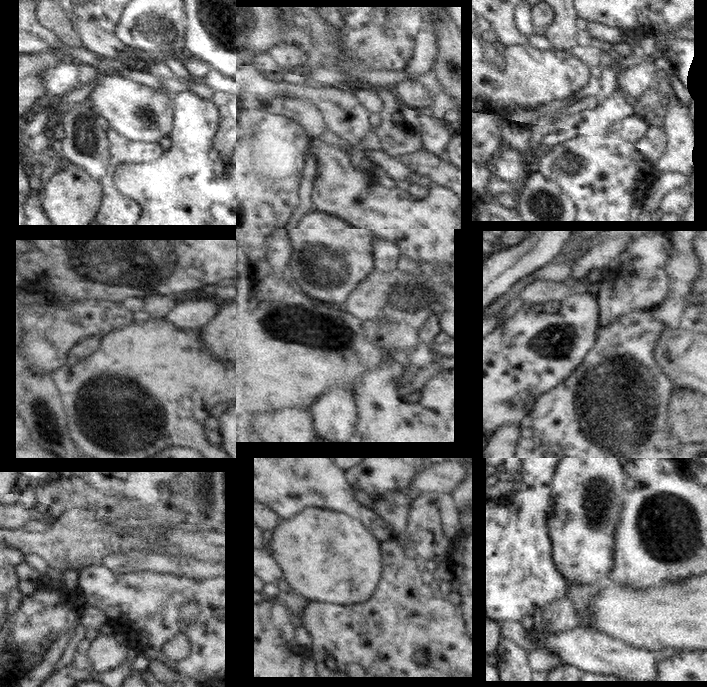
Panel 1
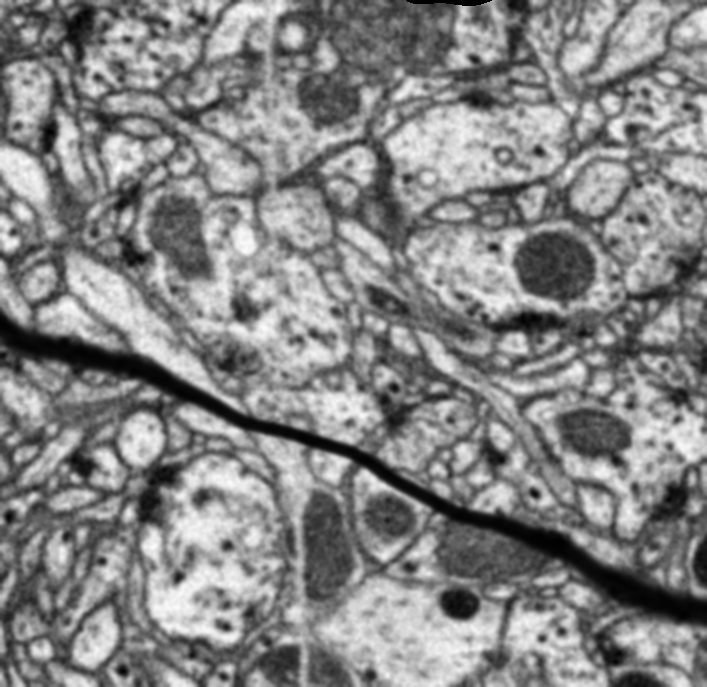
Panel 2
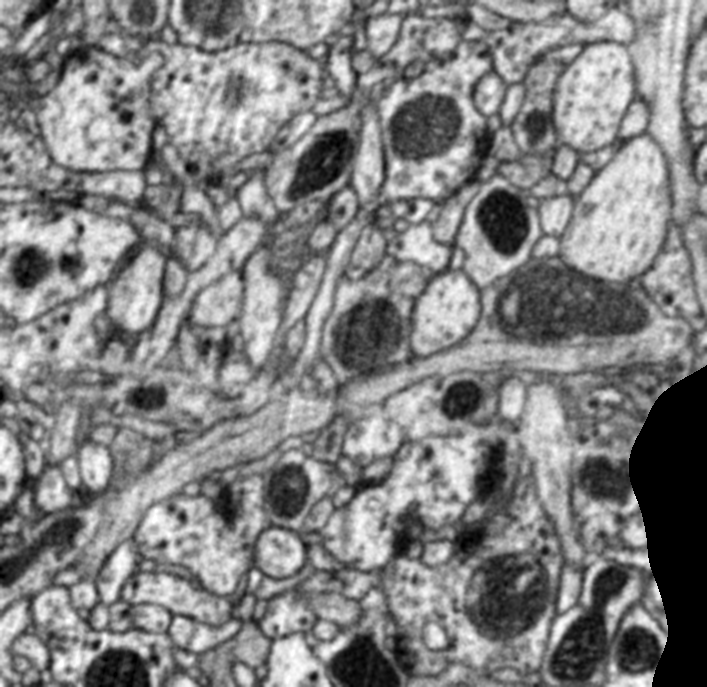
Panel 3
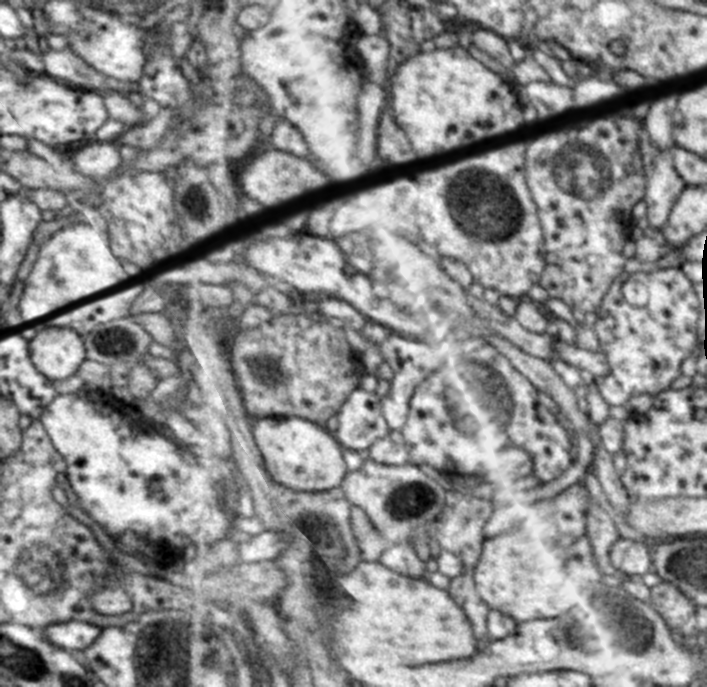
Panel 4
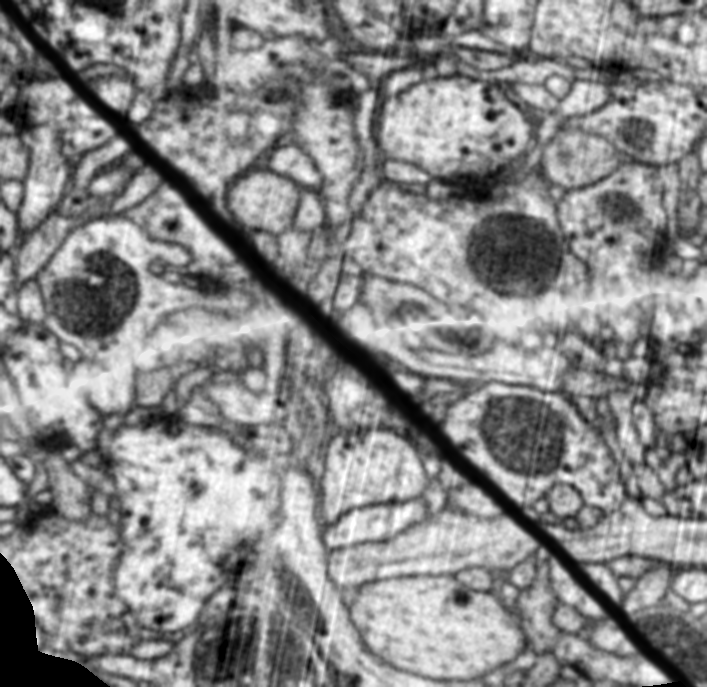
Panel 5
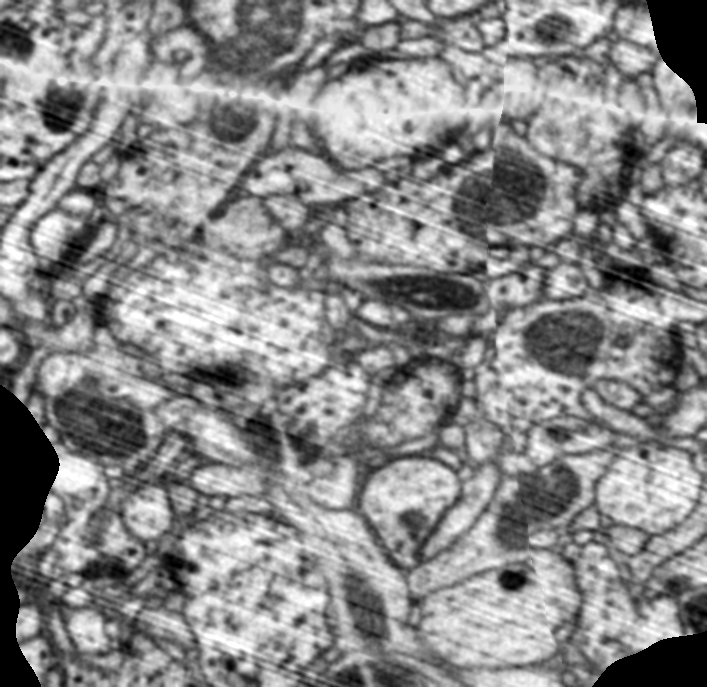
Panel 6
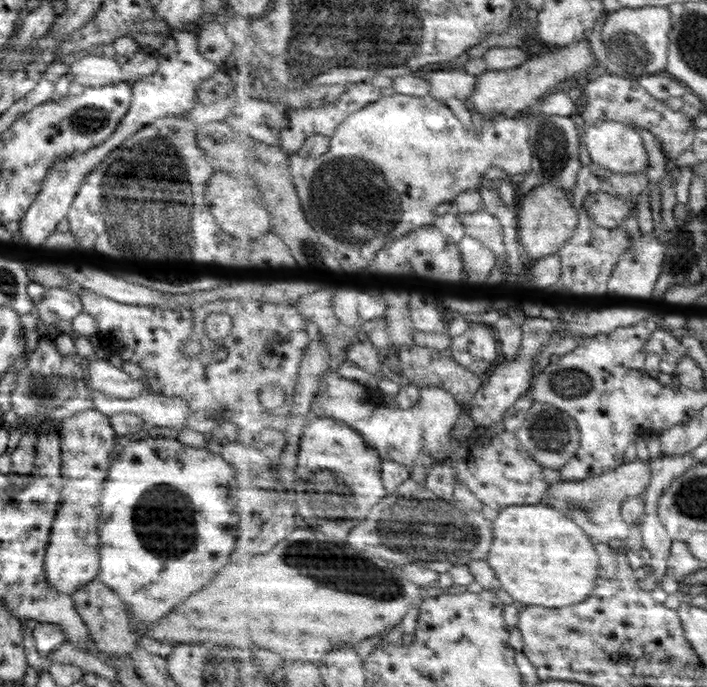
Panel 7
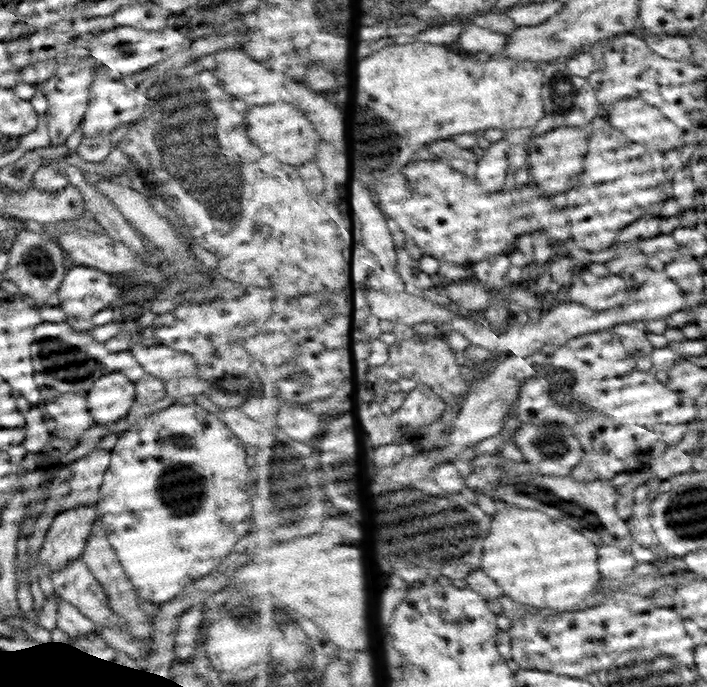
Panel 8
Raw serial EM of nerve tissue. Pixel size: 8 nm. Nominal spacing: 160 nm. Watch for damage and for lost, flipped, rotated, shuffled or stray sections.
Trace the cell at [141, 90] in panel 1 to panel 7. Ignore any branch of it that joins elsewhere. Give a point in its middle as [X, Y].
[613, 145]

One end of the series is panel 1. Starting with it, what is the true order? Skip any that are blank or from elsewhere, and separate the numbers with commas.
1, 7, 8, 2, 6, 5, 4, 3

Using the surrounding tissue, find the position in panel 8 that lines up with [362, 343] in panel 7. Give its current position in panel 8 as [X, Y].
[370, 339]

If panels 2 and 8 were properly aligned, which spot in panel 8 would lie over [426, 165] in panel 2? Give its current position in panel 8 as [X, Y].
[397, 99]

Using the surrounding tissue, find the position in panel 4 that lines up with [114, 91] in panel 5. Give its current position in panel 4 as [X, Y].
[119, 55]

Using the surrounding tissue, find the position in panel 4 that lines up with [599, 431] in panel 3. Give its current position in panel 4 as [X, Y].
[216, 650]

